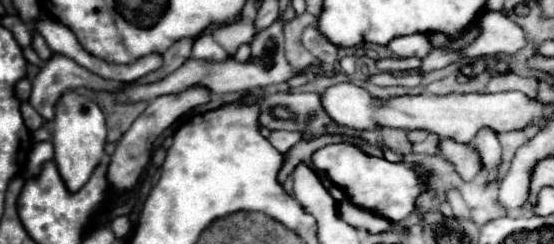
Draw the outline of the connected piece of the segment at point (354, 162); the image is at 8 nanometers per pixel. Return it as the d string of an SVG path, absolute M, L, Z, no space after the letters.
M339 142L339 144L327 144L319 150L313 152L311 156L311 166L315 170L321 170L325 172L325 176L335 184L339 186L347 200L363 210L371 210L373 214L379 214L381 218L387 218L387 220L393 220L393 222L399 222L399 220L405 220L409 214L415 212L415 200L423 194L423 192L429 192L429 184L423 180L423 176L419 174L417 166L411 164L411 162L387 162L385 158L377 158L377 156L369 156L361 150L361 146L353 144L353 142Z

